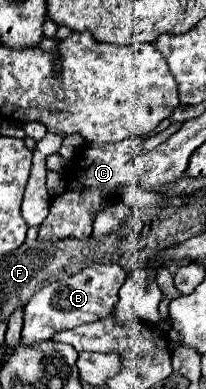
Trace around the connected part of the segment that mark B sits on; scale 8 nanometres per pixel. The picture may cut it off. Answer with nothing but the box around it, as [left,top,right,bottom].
[21,264,125,346]

